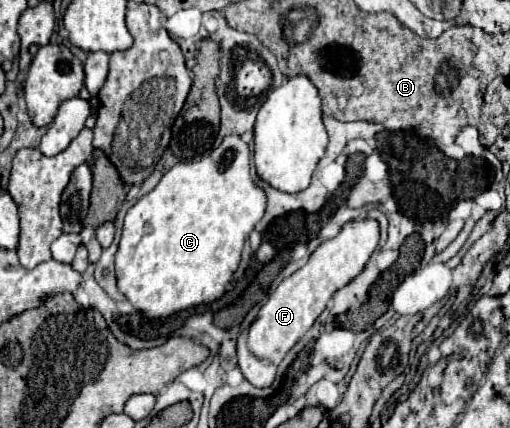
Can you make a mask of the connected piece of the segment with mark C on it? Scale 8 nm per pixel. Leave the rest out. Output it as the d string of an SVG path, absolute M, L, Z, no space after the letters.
M227 136L221 146L193 160L180 161L163 174L159 184L141 196L125 214L121 242L115 254L117 290L143 314L145 320L167 318L197 304L223 296L239 266L243 244L263 218L267 198L251 178L251 152L239 136Z

